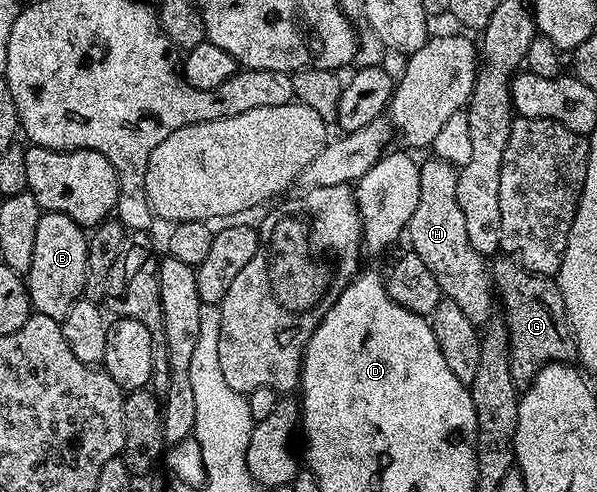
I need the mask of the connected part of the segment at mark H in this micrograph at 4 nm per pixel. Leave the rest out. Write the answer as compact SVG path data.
M436 157L421 163L419 205L407 228L408 246L435 273L442 296L455 301L472 323L485 325L495 311L495 288L486 256L471 249L471 240L467 237L467 221L463 209L459 209L457 172L458 168Z

